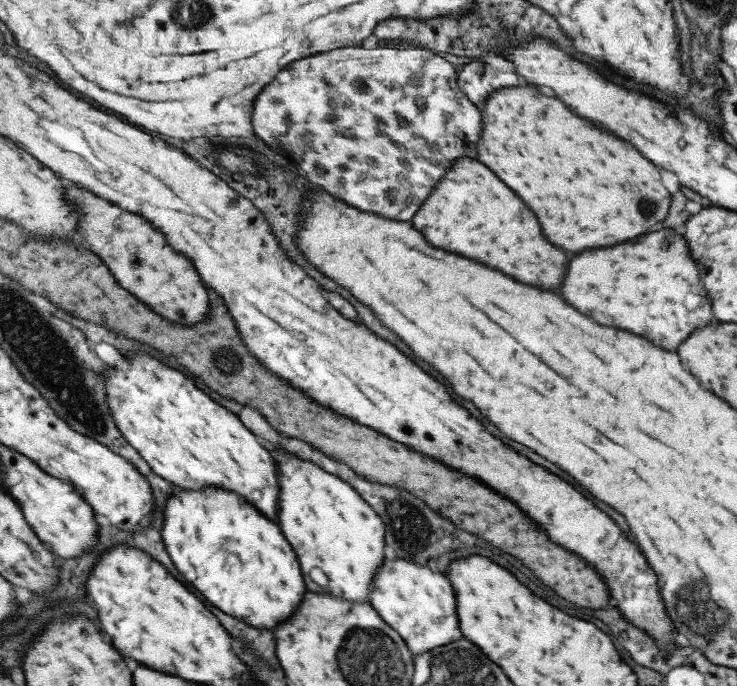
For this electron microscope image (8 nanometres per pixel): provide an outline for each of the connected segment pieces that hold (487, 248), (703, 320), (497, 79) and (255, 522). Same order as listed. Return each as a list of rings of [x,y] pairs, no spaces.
[[[461,158],[453,163],[447,178],[437,184],[433,196],[425,200],[421,212],[413,218],[413,224],[439,248],[509,272],[509,276],[517,276],[517,280],[525,280],[525,284],[549,290],[563,284],[569,264],[565,252],[545,238],[535,212],[479,160]]]
[[[657,230],[625,244],[575,254],[561,296],[600,324],[649,336],[669,352],[675,352],[695,328],[711,322],[709,300],[701,292],[689,248],[673,230]]]
[[[471,61],[460,68],[458,73],[460,88],[475,104],[483,104],[489,98],[491,90],[517,86],[519,74],[514,72],[499,72],[488,64]]]
[[[229,489],[173,491],[164,510],[162,535],[175,567],[203,596],[259,628],[275,628],[303,602],[307,586],[301,564],[279,524]]]

